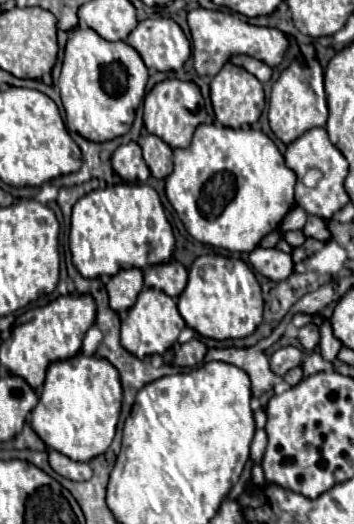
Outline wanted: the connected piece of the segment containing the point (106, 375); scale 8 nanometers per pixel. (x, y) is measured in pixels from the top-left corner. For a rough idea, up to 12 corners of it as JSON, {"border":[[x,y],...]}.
{"border":[[106,359],[48,367],[30,425],[90,461],[116,433],[122,385]]}

